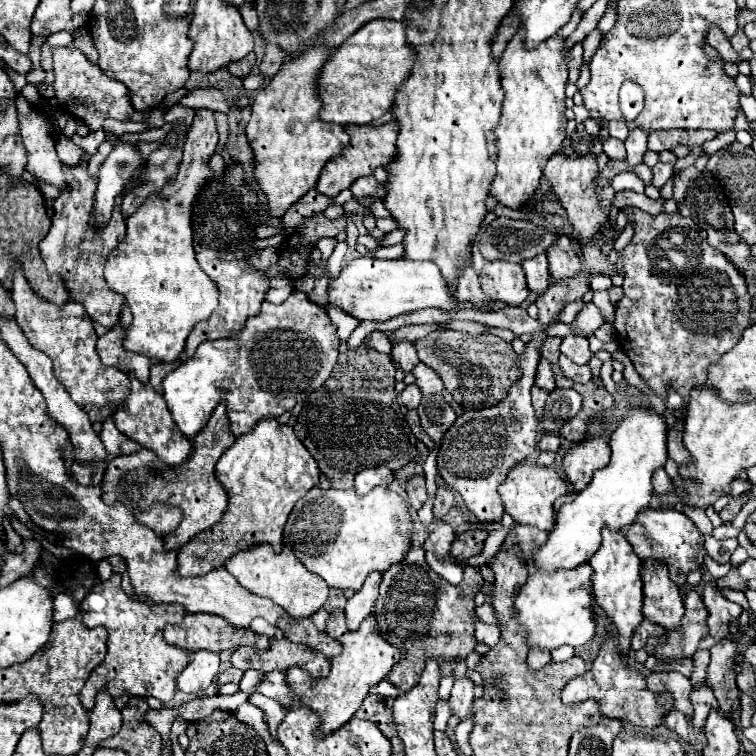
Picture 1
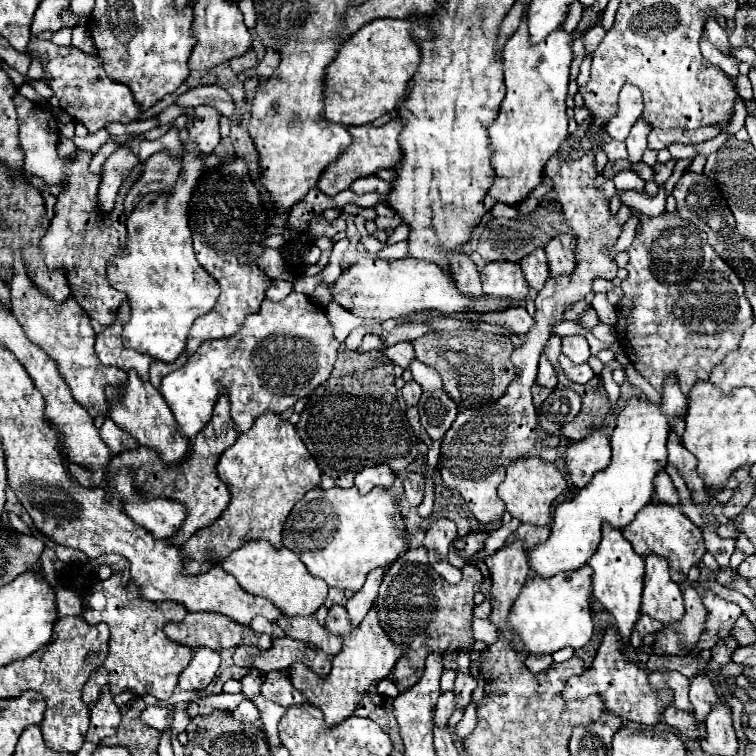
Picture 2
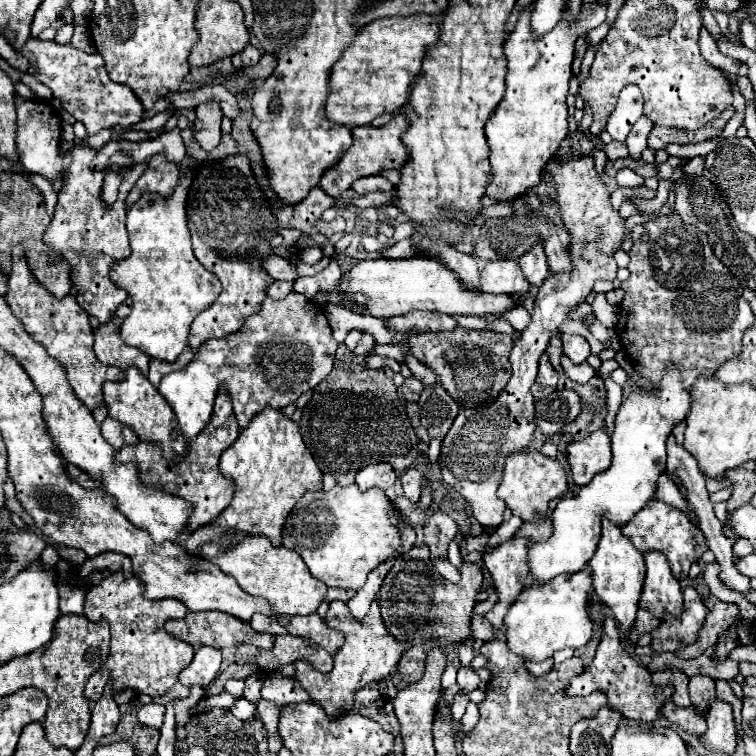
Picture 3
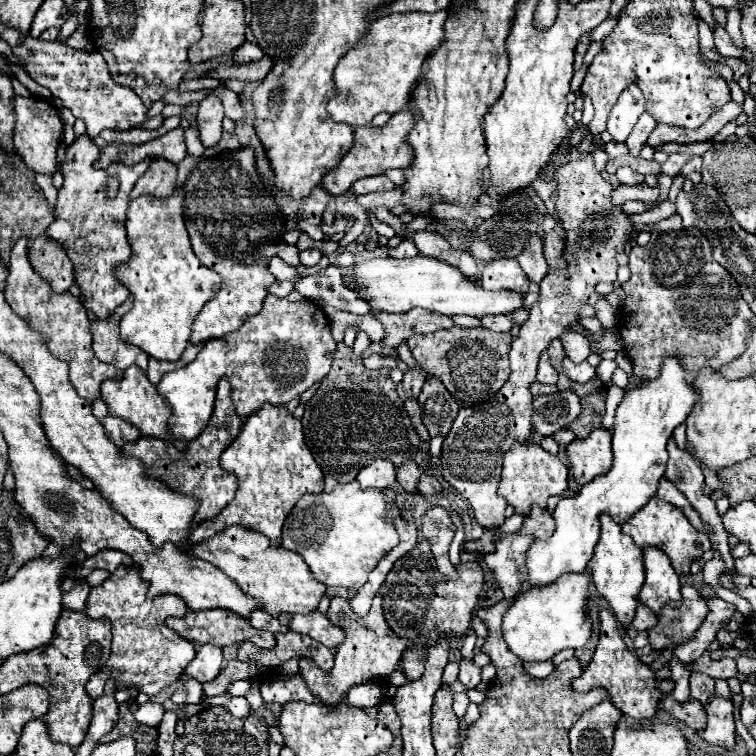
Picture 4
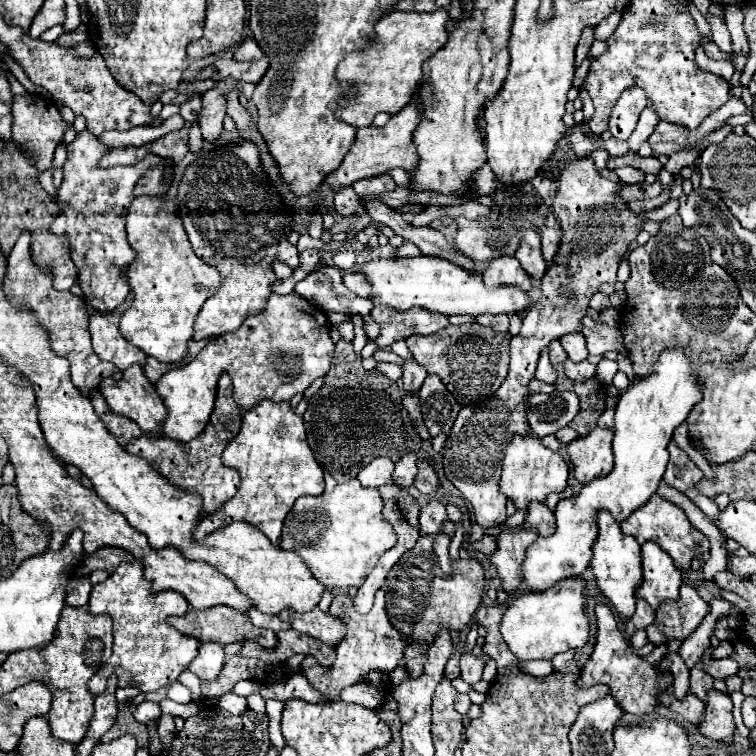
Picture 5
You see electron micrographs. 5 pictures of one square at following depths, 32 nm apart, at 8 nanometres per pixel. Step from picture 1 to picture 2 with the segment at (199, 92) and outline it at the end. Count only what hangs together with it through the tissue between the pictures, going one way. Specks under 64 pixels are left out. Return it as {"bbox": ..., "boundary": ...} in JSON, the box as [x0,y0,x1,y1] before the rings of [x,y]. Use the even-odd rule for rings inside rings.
{"bbox":[176,86,236,116],"boundary":[[[198,86],[198,88],[192,88],[192,90],[184,92],[182,96],[178,96],[176,104],[180,108],[196,108],[200,104],[210,104],[210,106],[220,108],[220,112],[224,116],[232,116],[234,108],[236,108],[234,100],[230,98],[230,94],[222,86]]]}

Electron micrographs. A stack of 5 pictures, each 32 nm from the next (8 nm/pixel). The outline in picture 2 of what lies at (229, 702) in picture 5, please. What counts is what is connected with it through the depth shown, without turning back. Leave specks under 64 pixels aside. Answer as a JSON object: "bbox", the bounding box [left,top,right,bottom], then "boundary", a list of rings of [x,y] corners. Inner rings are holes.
{"bbox":[232,700,262,726],"boundary":[[[242,700],[232,714],[234,714],[236,720],[244,720],[244,722],[248,722],[248,724],[262,726],[262,722],[260,722],[260,712],[258,712],[258,708],[256,708],[250,700]]]}

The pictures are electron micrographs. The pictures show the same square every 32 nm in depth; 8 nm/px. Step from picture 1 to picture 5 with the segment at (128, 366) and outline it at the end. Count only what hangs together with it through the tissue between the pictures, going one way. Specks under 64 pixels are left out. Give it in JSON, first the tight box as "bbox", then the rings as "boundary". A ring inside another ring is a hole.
{"bbox":[90,294,146,370],"boundary":[[[128,294],[124,304],[116,308],[114,312],[94,312],[90,316],[90,334],[92,334],[92,348],[102,358],[112,362],[116,368],[126,370],[132,364],[144,366],[146,354],[142,354],[138,348],[128,344],[124,336],[120,336],[120,314],[132,304],[132,296]]]}

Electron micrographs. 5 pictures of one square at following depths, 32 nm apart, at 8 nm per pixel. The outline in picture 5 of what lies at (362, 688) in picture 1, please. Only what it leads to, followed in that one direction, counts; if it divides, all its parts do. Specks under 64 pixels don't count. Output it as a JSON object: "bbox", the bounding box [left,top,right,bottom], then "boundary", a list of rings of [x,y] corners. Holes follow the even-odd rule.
{"bbox":[302,590,408,700],"boundary":[[[384,590],[376,592],[376,602],[368,614],[358,614],[352,608],[352,598],[348,594],[336,594],[328,612],[332,612],[332,616],[338,616],[346,622],[346,636],[336,646],[336,662],[332,664],[332,668],[320,668],[320,664],[316,664],[316,660],[312,660],[312,656],[306,656],[302,660],[302,668],[306,672],[308,682],[316,690],[320,690],[330,700],[338,700],[340,690],[356,684],[364,672],[368,672],[368,670],[392,672],[404,656],[404,648],[408,646],[408,636],[404,636],[402,632],[396,632],[396,628],[392,628],[392,622],[388,620],[388,612],[386,612],[386,592]]]}

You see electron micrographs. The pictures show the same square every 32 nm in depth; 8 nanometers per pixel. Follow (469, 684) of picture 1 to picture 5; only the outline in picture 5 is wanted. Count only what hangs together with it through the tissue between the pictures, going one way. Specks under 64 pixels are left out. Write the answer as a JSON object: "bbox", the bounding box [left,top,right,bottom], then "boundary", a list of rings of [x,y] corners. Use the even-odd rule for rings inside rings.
{"bbox":[460,650,484,684],"boundary":[[[468,650],[462,652],[462,656],[460,656],[460,670],[462,670],[460,676],[468,684],[474,684],[474,682],[478,682],[482,678],[482,668],[484,668],[484,662],[478,656],[474,656]]]}

